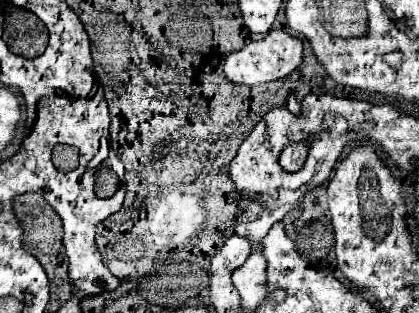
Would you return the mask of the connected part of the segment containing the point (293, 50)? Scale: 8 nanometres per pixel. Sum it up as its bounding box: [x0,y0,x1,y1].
[223,30,303,86]

